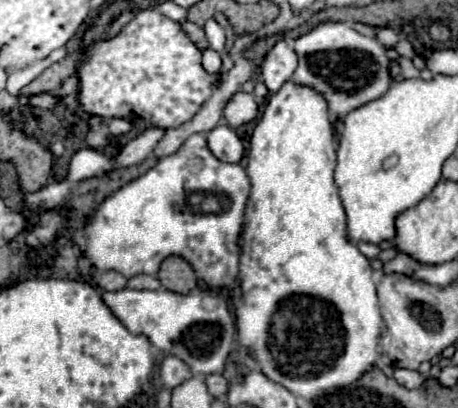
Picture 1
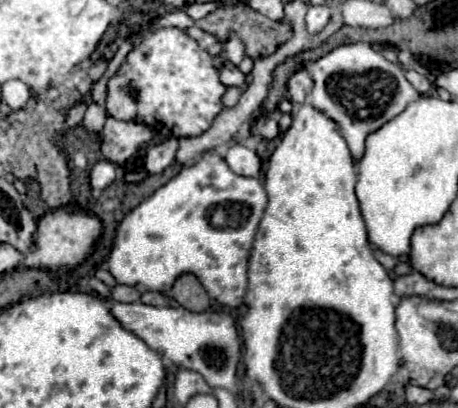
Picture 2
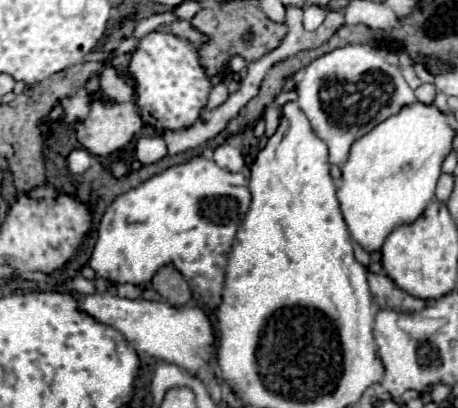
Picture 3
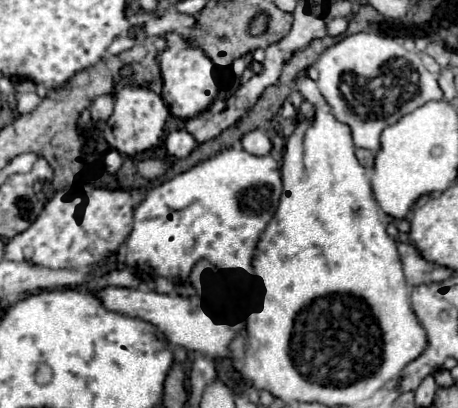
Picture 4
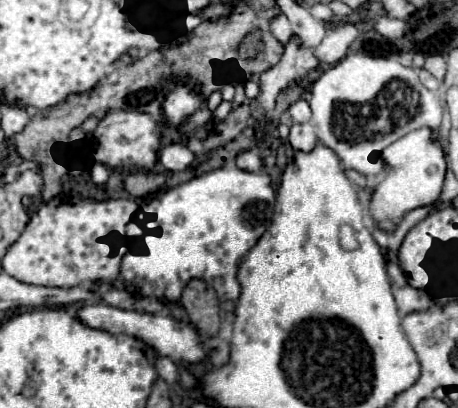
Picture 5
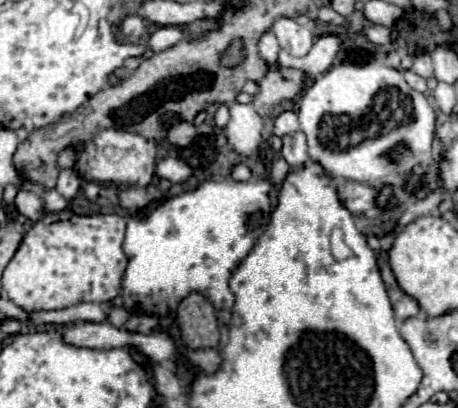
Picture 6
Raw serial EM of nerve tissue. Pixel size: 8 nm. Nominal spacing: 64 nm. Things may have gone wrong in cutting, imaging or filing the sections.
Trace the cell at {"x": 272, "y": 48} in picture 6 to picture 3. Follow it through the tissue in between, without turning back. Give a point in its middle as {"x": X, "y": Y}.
{"x": 270, "y": 6}

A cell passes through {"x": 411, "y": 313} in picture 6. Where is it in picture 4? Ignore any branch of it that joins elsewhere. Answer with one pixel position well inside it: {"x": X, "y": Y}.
{"x": 419, "y": 272}

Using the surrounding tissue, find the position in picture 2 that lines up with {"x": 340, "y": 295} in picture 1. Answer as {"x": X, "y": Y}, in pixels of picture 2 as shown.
{"x": 353, "y": 310}

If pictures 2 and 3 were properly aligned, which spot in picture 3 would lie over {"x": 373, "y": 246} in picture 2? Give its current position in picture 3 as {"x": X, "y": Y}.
{"x": 350, "y": 246}

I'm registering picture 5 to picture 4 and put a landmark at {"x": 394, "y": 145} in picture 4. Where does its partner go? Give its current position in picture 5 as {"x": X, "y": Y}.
{"x": 387, "y": 164}

